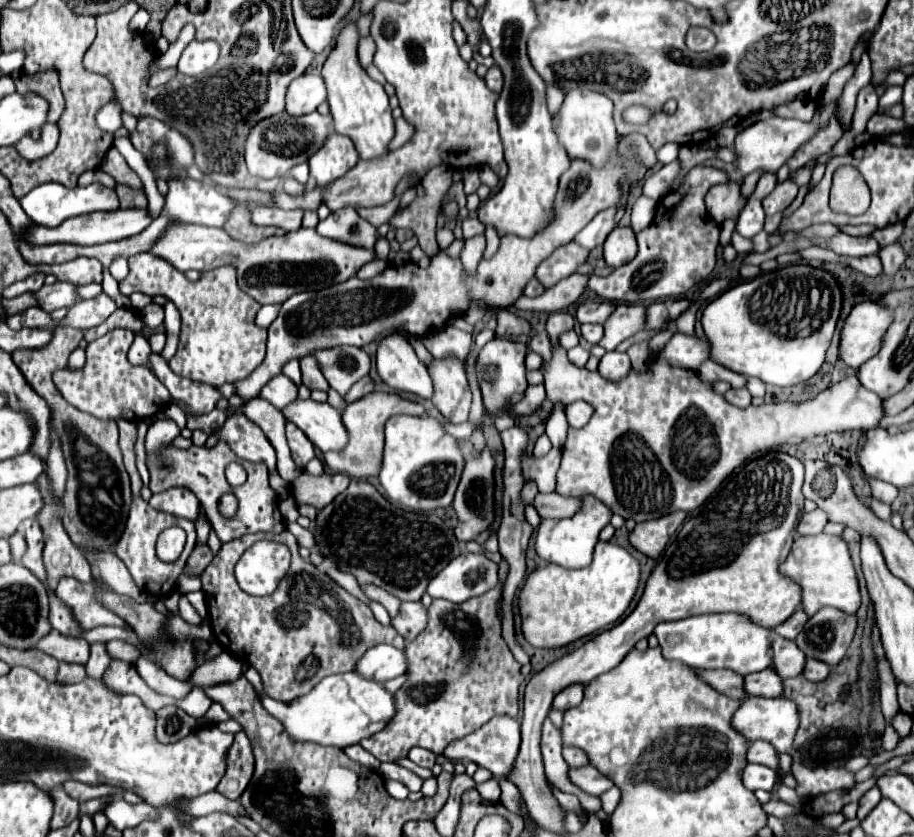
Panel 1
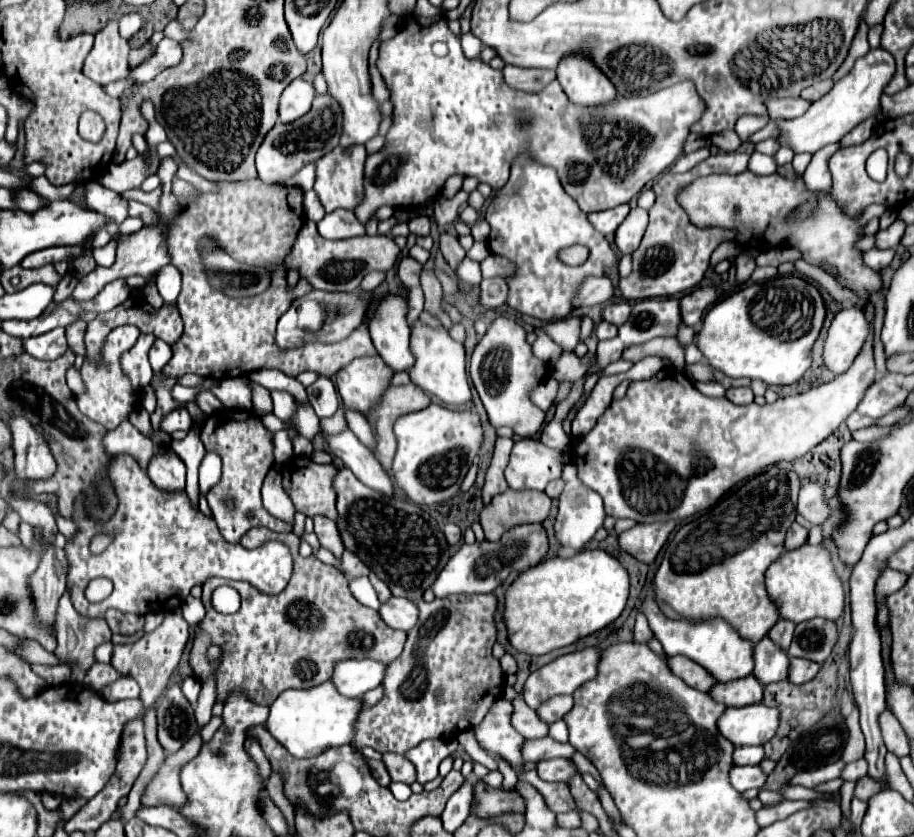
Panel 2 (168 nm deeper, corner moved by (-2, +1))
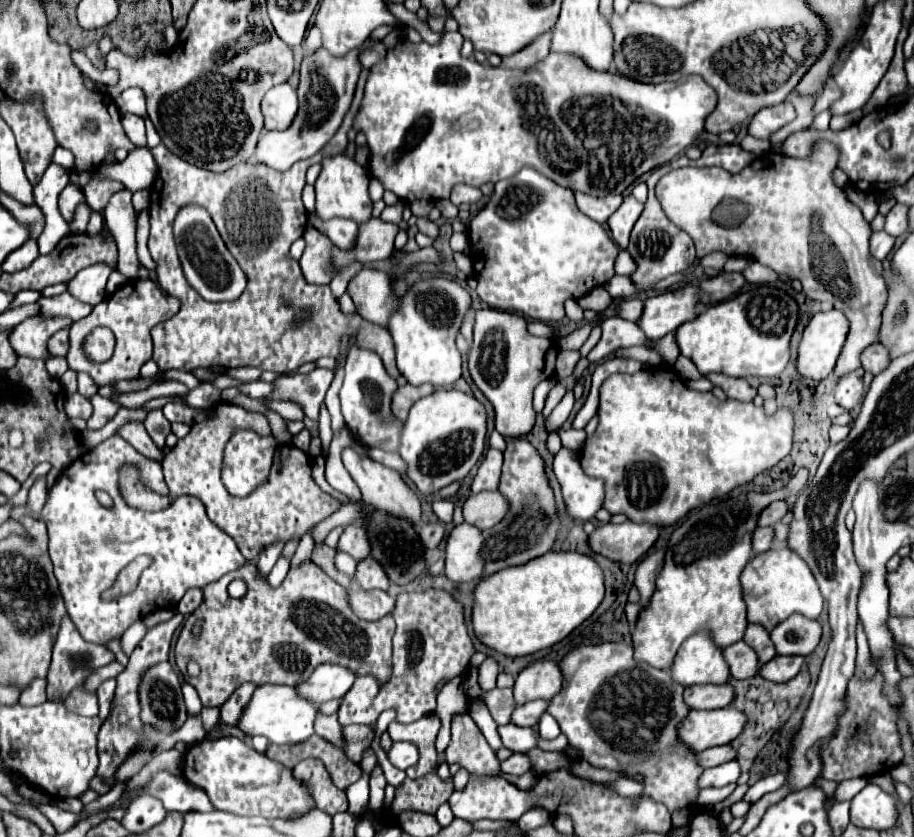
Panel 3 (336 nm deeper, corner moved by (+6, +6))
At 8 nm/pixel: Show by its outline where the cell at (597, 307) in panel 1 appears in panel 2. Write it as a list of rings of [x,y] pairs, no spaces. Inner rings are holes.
[[[615,302],[615,304],[609,304],[609,306],[603,308],[601,318],[605,322],[611,322],[611,324],[619,326],[629,318],[629,314],[631,314],[631,304],[629,302]]]

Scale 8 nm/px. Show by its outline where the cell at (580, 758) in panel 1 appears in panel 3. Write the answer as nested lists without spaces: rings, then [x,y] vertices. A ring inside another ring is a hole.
[[[501,725],[497,727],[499,735],[501,735],[501,741],[507,749],[511,749],[513,753],[523,753],[531,747],[535,747],[537,739],[535,739],[535,733],[529,729],[529,727],[517,727],[517,725]]]

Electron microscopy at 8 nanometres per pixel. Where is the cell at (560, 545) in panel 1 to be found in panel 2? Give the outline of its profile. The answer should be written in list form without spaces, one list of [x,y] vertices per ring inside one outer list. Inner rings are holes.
[[[573,464],[565,466],[563,480],[565,480],[565,490],[559,498],[559,514],[555,520],[555,538],[561,546],[567,546],[567,548],[573,548],[575,552],[581,552],[587,546],[587,542],[593,540],[595,532],[603,526],[603,520],[607,514],[605,514],[601,496],[595,494],[591,488],[583,486],[583,482],[579,482]]]

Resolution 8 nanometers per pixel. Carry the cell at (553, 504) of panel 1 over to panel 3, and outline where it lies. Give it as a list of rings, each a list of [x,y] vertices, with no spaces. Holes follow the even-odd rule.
[[[483,491],[471,495],[463,505],[463,519],[477,529],[491,529],[497,525],[507,511],[507,501],[501,497],[499,491]]]

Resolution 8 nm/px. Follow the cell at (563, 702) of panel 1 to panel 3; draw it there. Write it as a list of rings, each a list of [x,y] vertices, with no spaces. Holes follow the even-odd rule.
[[[529,701],[525,705],[519,705],[513,715],[511,715],[511,723],[519,725],[519,727],[531,727],[539,721],[541,713],[547,711],[547,701]]]

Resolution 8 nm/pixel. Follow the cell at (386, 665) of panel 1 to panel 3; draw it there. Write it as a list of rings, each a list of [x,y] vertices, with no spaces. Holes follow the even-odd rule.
[[[325,663],[313,671],[309,681],[299,683],[295,691],[305,701],[319,705],[319,703],[343,697],[347,689],[351,689],[353,681],[355,681],[355,675],[347,667]]]

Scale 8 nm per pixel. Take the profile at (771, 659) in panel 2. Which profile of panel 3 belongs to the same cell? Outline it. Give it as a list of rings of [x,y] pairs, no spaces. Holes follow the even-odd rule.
[[[737,641],[735,645],[729,645],[723,649],[723,657],[731,669],[733,679],[749,679],[755,677],[761,669],[759,659],[755,657],[755,651],[747,647],[745,641]]]

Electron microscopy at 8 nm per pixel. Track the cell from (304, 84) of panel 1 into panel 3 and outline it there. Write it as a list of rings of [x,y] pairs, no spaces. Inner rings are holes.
[[[289,83],[271,87],[261,103],[267,131],[283,131],[297,115],[297,93]]]

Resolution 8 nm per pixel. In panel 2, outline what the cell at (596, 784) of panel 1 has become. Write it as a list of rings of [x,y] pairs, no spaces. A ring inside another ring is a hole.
[[[553,758],[547,762],[539,762],[537,772],[539,772],[539,778],[545,782],[565,782],[567,784],[575,774],[579,774],[579,768],[573,760]]]

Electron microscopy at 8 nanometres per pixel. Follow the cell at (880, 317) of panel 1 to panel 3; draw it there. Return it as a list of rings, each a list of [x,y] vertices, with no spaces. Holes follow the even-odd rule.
[[[837,309],[813,315],[811,321],[807,323],[807,327],[803,329],[803,337],[799,341],[799,351],[797,351],[797,371],[799,371],[799,375],[805,377],[805,379],[813,379],[813,381],[827,379],[835,369],[843,341],[847,337],[847,329],[849,329],[847,317],[843,317],[843,313],[837,311]]]

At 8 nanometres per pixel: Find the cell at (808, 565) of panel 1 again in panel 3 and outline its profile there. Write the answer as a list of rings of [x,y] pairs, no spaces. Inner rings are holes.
[[[787,547],[753,555],[741,573],[741,589],[747,605],[747,621],[757,623],[767,631],[793,613],[807,619],[817,619],[823,611],[823,595],[811,569],[807,569],[805,561]]]

